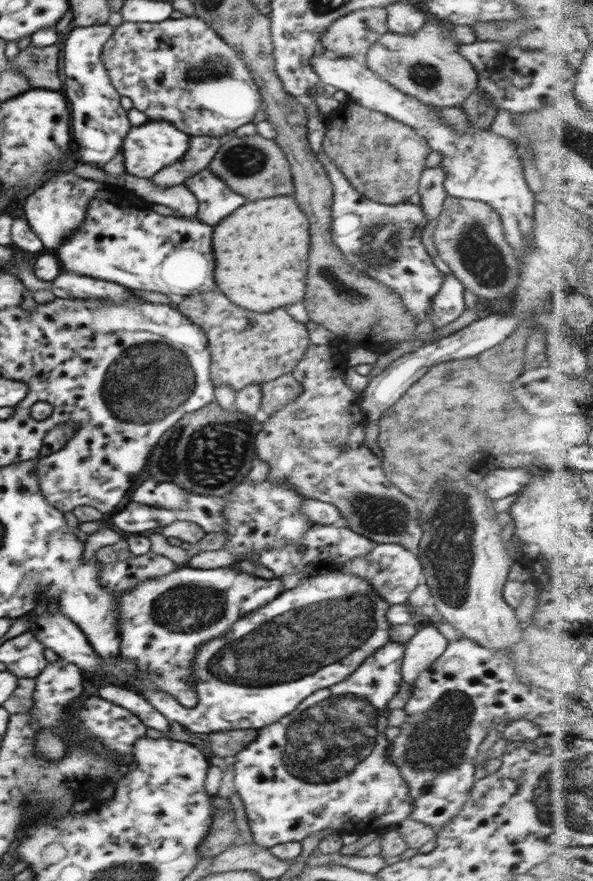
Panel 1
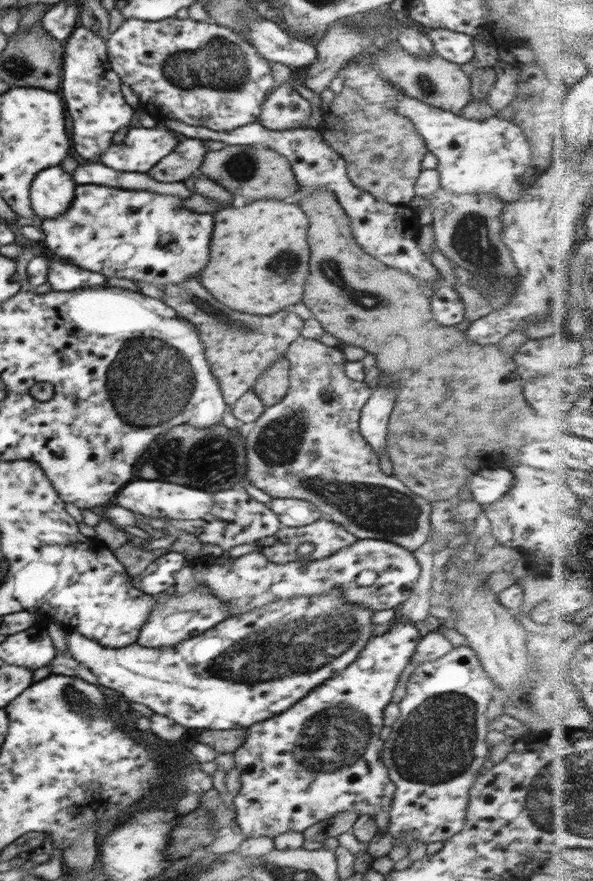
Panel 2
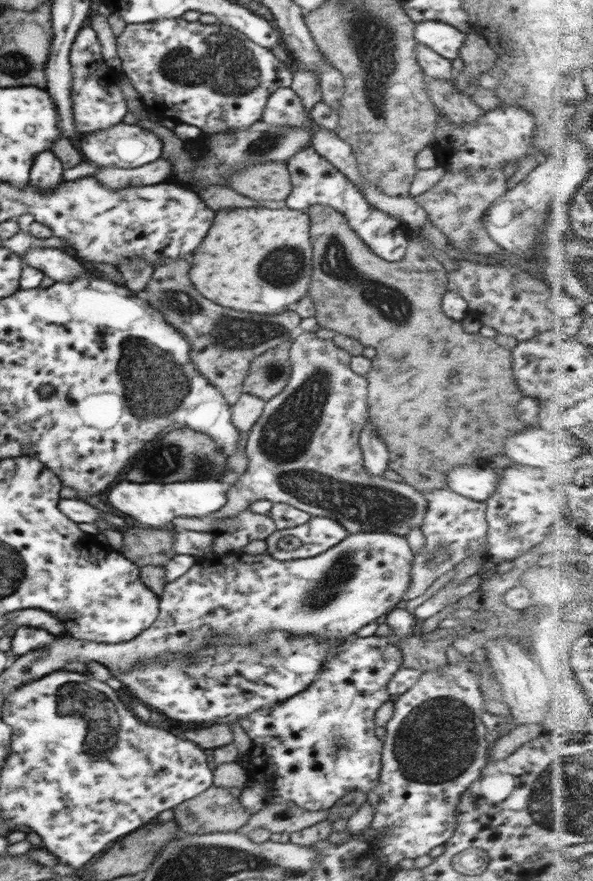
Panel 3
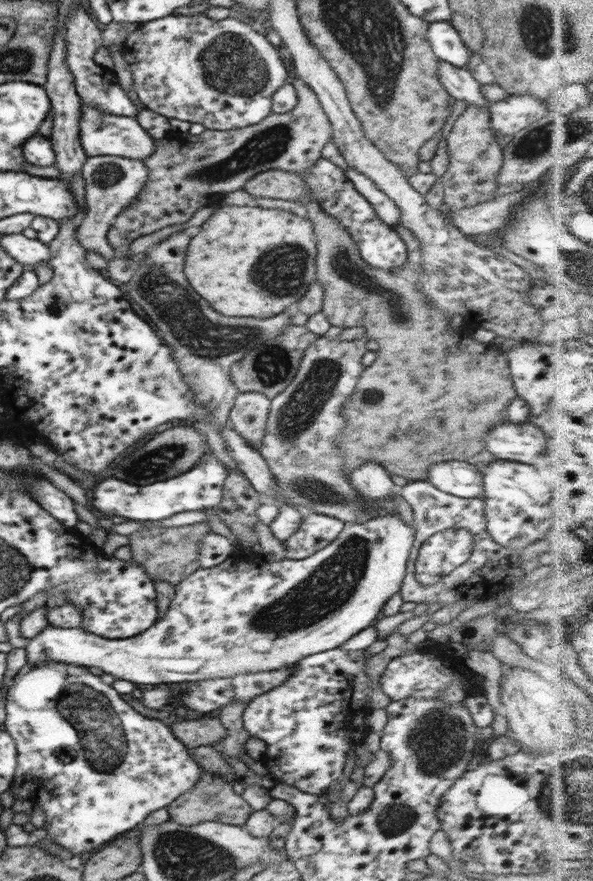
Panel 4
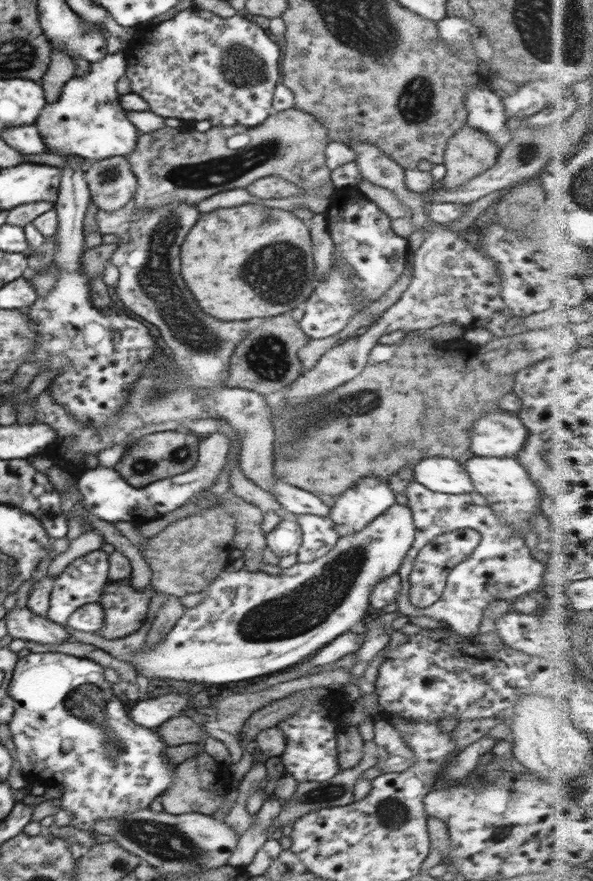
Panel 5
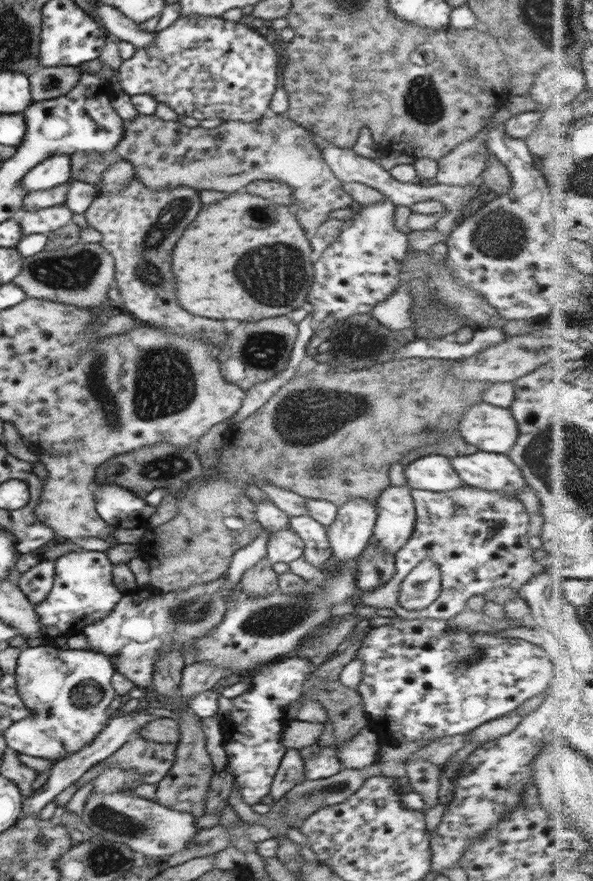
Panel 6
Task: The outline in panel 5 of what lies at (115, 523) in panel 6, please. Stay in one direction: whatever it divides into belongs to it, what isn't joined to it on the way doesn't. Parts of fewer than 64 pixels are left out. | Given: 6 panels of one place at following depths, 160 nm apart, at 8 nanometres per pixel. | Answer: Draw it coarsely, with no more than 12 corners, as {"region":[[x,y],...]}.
{"region":[[219,432],[199,441],[196,466],[134,488],[112,468],[78,476],[88,513],[135,527],[209,489],[230,448]]}

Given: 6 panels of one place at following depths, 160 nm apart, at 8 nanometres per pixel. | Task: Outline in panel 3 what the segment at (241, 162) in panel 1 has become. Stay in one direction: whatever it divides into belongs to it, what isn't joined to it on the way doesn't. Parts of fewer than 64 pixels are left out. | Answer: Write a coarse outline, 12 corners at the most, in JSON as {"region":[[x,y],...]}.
{"region":[[284,162],[232,171],[232,190],[252,200],[286,200]]}

